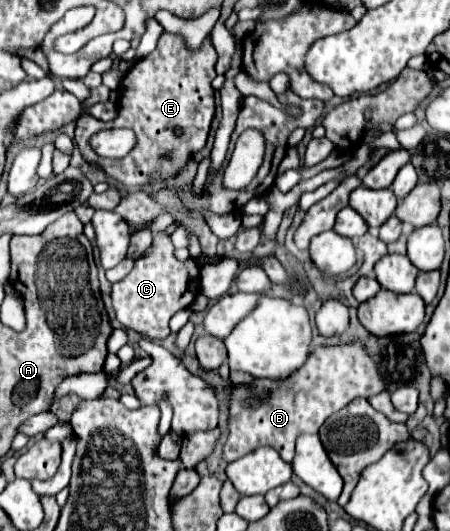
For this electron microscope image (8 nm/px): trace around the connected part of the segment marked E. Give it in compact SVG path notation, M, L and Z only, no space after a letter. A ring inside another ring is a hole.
M165 32L159 38L159 44L155 48L155 52L151 52L147 58L139 60L133 64L133 68L129 72L125 72L117 94L119 94L119 114L113 122L101 122L89 114L83 114L77 120L77 128L75 128L75 144L79 146L83 158L87 162L97 162L99 166L103 166L105 174L115 178L117 182L121 182L123 186L145 186L145 184L157 184L157 182L165 182L169 178L175 178L189 162L189 158L199 152L205 142L207 142L207 134L209 134L209 126L215 114L215 90L211 86L215 74L215 64L217 64L217 50L213 48L211 38L205 38L205 42L197 48L197 50L185 50L185 42L181 42L181 38L177 38L177 34L169 34ZM107 128L131 128L137 136L135 148L125 156L125 158L103 158L99 156L95 150L91 150L89 140L93 134L107 130Z

